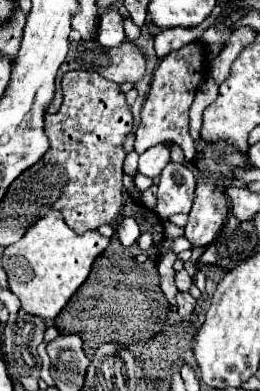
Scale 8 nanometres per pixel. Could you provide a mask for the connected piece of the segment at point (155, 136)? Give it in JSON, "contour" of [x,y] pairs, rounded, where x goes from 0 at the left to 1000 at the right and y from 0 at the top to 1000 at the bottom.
{"contour":[[[715,113],[708,123],[654,133],[646,143],[623,148],[615,169],[592,184],[592,210],[577,220],[577,235],[546,266],[546,286],[538,286],[546,312],[523,332],[523,363],[515,363],[523,389],[554,389],[592,368],[623,368],[654,358],[708,384],[723,409],[746,404],[754,373],[723,343],[723,281],[785,199],[792,199],[792,118],[785,113],[754,113],[754,118]]]}

